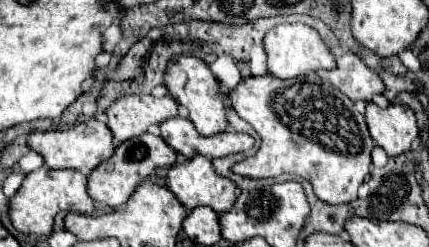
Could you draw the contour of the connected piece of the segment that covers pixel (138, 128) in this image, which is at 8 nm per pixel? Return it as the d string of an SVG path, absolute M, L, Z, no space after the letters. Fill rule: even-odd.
M150 94L120 96L108 110L108 126L116 142L140 136L148 132L152 124L162 124L168 118L178 116L180 104L172 96L156 98Z

